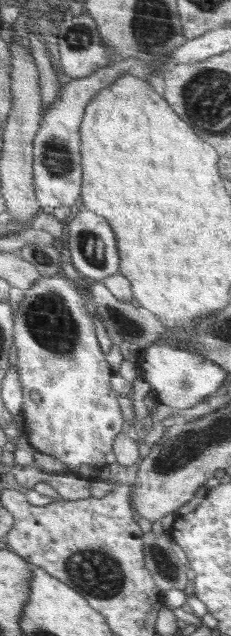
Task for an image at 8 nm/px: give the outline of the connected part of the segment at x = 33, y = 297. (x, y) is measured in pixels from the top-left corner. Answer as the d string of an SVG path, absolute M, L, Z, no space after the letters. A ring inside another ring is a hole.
M61 272L52 277L41 277L20 303L16 311L16 357L23 399L23 434L28 443L42 452L59 459L69 473L78 474L80 465L102 467L106 453L122 431L122 413L116 394L110 389L112 369L98 347L94 323L76 287Z

